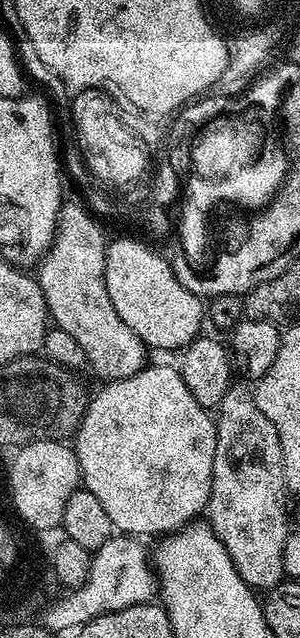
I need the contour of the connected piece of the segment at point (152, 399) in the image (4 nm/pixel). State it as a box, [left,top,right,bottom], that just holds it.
[72,364,218,538]

